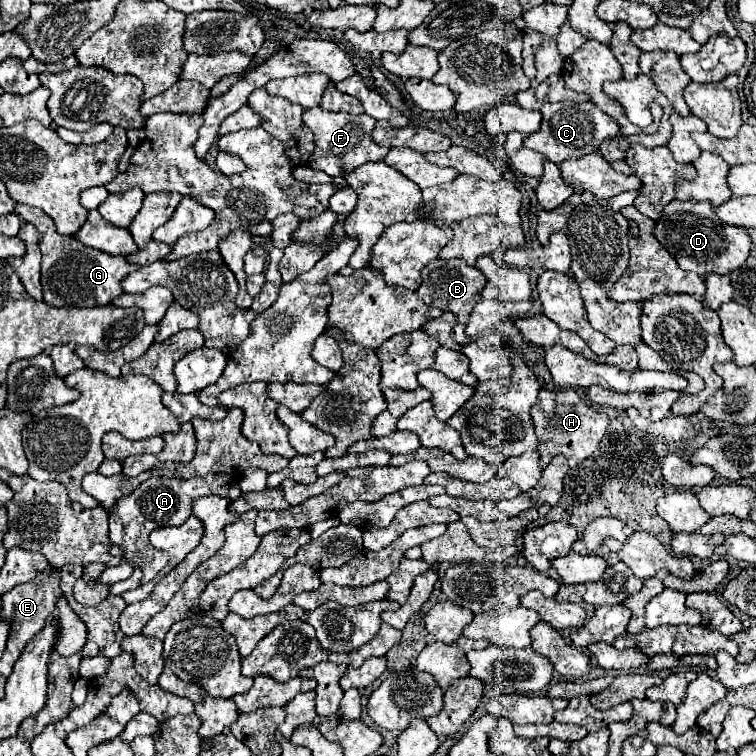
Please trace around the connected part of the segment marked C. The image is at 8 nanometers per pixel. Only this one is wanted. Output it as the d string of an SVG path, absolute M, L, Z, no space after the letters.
M532 88L526 92L520 92L516 96L520 106L528 106L528 108L538 108L542 112L542 126L538 132L528 134L524 138L524 146L530 150L540 152L542 156L546 156L546 160L560 164L566 158L574 158L574 156L584 156L584 154L592 154L600 150L600 144L614 136L614 132L618 132L618 126L614 124L614 120L610 122L610 118L596 108L592 102L560 102L560 104L538 104L538 100L534 100L534 92Z

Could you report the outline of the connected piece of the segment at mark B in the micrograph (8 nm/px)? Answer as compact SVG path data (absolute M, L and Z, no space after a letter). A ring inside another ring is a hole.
M436 258L436 260L428 262L422 268L422 284L418 288L418 296L420 296L420 300L424 304L430 304L434 308L452 312L456 316L456 326L452 328L452 338L458 344L468 344L470 338L464 334L464 326L466 326L466 322L470 318L470 312L472 312L474 304L482 298L480 294L482 294L484 284L486 284L486 278L482 276L482 272L478 272L478 268L468 266L462 260L442 260L442 258Z

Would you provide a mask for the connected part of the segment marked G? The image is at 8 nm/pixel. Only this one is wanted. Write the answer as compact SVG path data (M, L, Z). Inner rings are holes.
M16 204L16 214L20 214L26 222L32 222L38 230L38 246L42 252L42 288L44 302L54 306L102 306L110 304L114 298L124 294L120 282L124 276L136 270L136 266L128 264L124 256L110 256L96 248L88 248L80 244L74 236L62 236L56 232L54 222L38 208L28 204Z

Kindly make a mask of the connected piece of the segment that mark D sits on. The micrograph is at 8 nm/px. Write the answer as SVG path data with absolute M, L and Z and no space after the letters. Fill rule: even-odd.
M672 200L656 222L654 236L676 258L682 270L704 274L728 274L740 268L750 252L750 236L744 228L726 226L714 216L710 202L678 202Z

